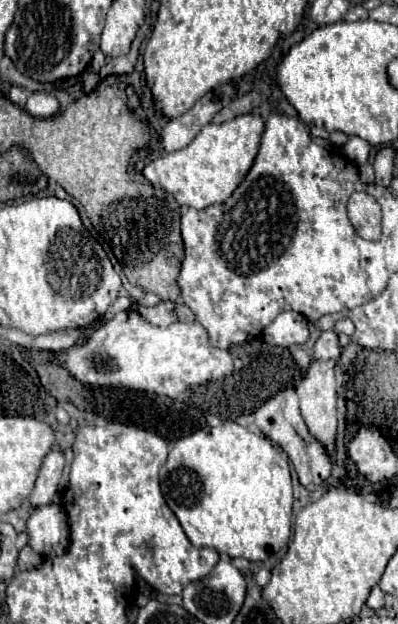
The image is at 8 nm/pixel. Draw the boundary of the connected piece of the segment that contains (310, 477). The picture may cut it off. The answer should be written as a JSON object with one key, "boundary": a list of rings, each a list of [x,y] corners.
{"boundary":[[[285,390],[285,392],[281,392],[281,394],[269,398],[269,400],[255,412],[255,426],[259,428],[259,432],[261,432],[263,436],[267,436],[271,442],[279,444],[279,446],[287,452],[289,460],[293,462],[293,466],[295,466],[295,470],[297,470],[299,482],[301,482],[307,490],[315,490],[319,484],[323,484],[323,482],[327,480],[327,476],[329,476],[329,472],[331,472],[333,460],[327,458],[327,454],[325,454],[321,442],[317,442],[317,440],[309,434],[309,430],[307,430],[307,426],[305,426],[305,422],[303,422],[303,418],[301,418],[301,414],[299,414],[297,394],[295,394],[293,390]]]}

